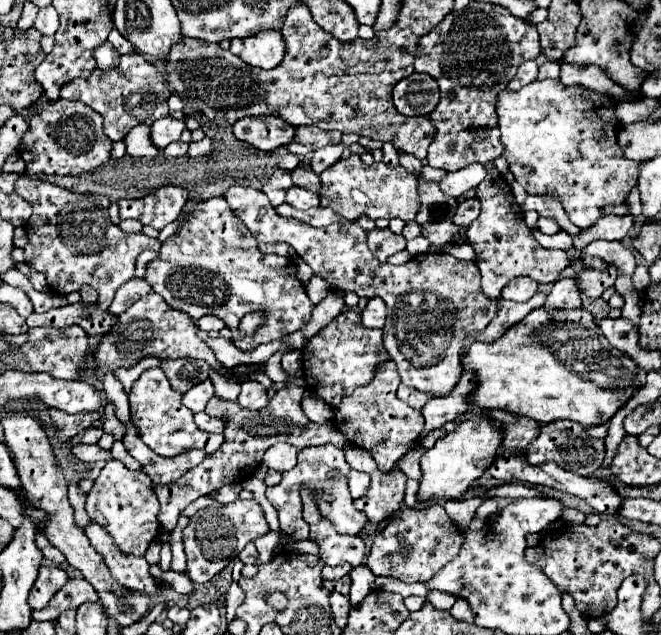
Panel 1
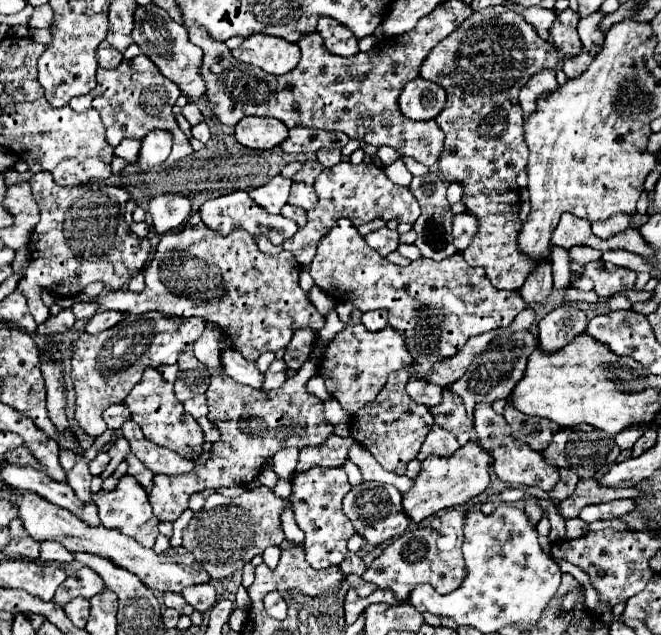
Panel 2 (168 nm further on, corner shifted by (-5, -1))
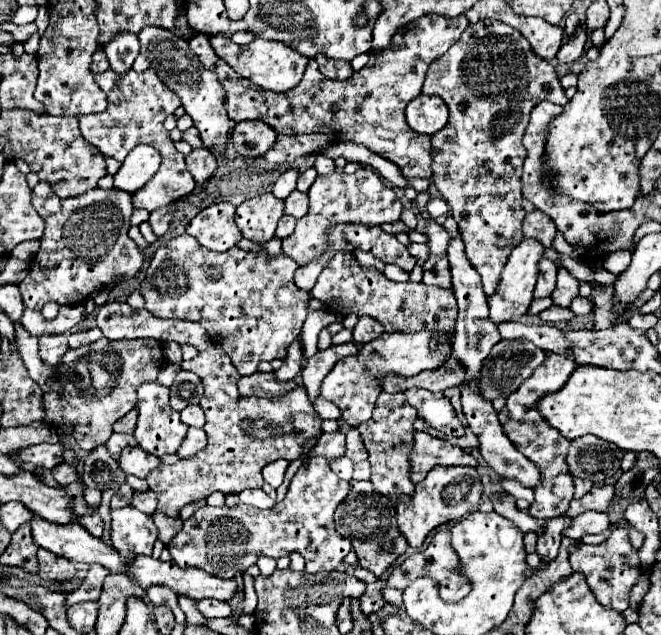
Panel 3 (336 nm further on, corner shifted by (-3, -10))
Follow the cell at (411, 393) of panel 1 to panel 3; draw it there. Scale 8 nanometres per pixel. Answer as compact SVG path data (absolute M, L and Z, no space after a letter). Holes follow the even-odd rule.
M410 388L404 392L410 406L418 410L418 418L422 418L428 426L440 430L442 434L462 436L464 426L456 418L456 412L450 400L442 392L428 392L422 388Z

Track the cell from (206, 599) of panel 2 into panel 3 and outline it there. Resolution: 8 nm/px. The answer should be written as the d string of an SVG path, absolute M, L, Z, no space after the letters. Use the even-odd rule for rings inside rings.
M200 600L198 602L198 610L206 616L206 618L226 618L232 614L232 608L228 602L222 600Z

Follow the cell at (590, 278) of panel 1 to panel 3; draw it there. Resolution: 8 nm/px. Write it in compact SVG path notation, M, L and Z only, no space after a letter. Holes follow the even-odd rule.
M550 306L548 310L540 312L540 320L542 322L566 322L566 320L572 320L574 314L570 312L570 308L558 308L558 306Z

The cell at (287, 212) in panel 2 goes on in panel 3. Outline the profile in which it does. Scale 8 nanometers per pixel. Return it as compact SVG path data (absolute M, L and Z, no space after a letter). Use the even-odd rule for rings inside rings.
M284 214L278 222L278 228L276 228L276 236L278 238L286 238L294 232L294 226L296 226L296 218L290 218L288 214Z

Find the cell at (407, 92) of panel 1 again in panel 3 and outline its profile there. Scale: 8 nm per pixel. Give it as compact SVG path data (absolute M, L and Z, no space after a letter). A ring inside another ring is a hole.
M420 94L406 108L406 120L412 130L420 134L434 134L448 122L448 108L438 96Z

